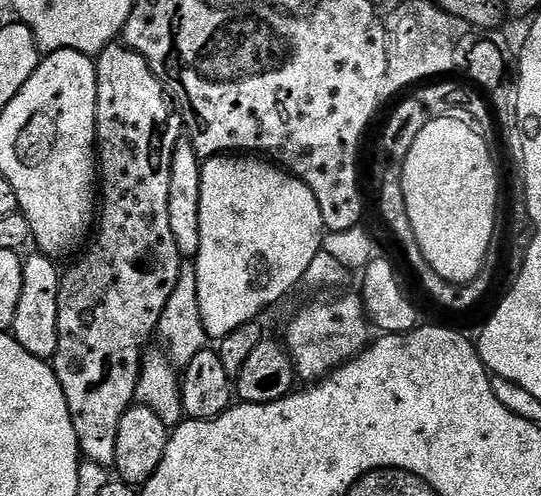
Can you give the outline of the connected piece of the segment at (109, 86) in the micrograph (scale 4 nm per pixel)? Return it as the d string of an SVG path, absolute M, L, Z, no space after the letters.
M114 44L96 55L95 61L97 64L97 157L99 159L99 221L95 226L97 243L94 244L93 250L87 251L69 271L66 269L61 275L59 344L55 356L51 359L51 365L63 388L63 396L67 396L67 408L73 417L75 436L81 449L82 459L109 468L112 467L115 460L115 440L119 436L119 420L123 412L127 412L129 407L134 405L137 396L137 381L141 375L143 351L150 345L148 344L149 337L153 338L158 333L160 314L165 309L171 292L175 291L183 263L179 248L175 244L175 235L171 233L171 223L167 212L167 188L171 188L171 156L177 147L178 138L182 137L183 126L177 120L169 122L171 102L167 97L165 85L155 76L155 72L151 72L144 56L135 53L124 44Z

